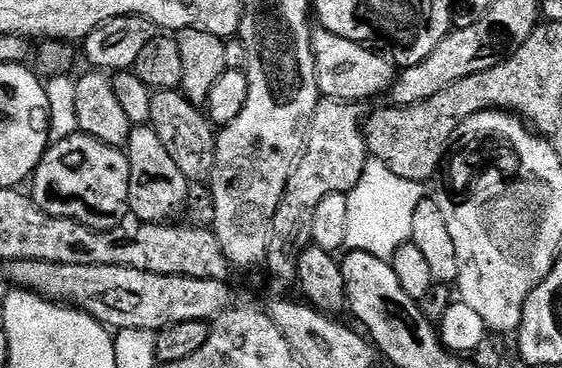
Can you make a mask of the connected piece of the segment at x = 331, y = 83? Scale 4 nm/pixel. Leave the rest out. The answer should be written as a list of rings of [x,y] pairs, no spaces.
[[[322,28],[315,30],[312,54],[316,64],[316,78],[321,94],[330,101],[365,103],[379,93],[387,94],[397,76],[397,66],[383,52],[373,51],[369,46],[359,45],[350,39],[342,39]]]

